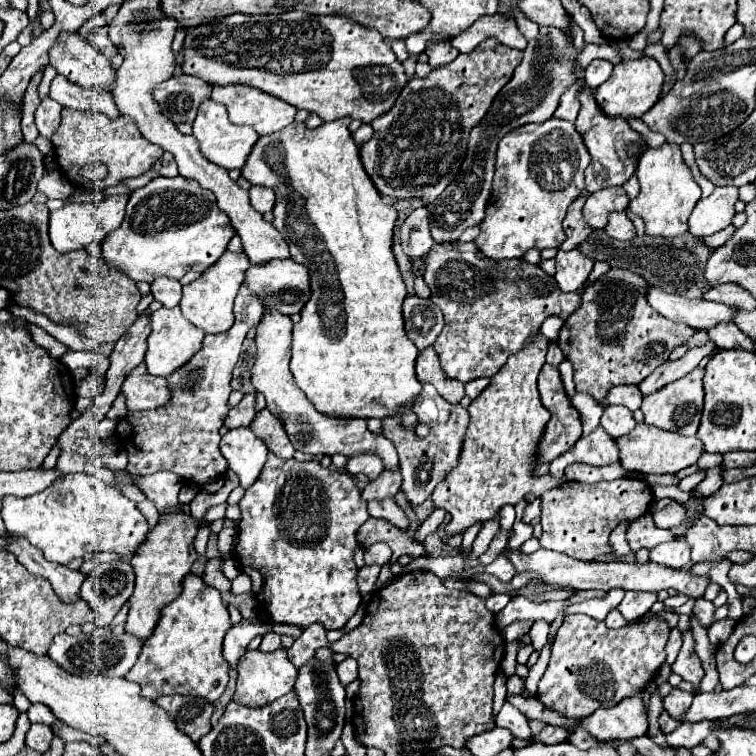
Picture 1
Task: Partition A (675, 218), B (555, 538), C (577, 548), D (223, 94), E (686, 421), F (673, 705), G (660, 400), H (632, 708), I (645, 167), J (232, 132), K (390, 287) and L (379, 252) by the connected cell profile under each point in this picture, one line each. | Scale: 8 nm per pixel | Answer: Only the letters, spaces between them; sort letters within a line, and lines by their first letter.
A I
B C
D
E G
F
H
J
K L

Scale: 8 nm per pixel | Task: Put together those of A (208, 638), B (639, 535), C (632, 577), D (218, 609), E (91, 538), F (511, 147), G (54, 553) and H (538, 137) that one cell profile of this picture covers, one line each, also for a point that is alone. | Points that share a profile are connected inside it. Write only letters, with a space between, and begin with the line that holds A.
A D
B
C
E G
F H

